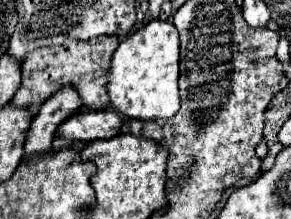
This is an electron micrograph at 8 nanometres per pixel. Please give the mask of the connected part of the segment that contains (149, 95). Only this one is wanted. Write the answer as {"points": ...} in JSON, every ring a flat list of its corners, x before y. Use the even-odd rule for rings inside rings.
{"points":[[154,19,120,41,108,73,108,93,114,111,130,119,168,119,180,109,180,41,172,23]]}

